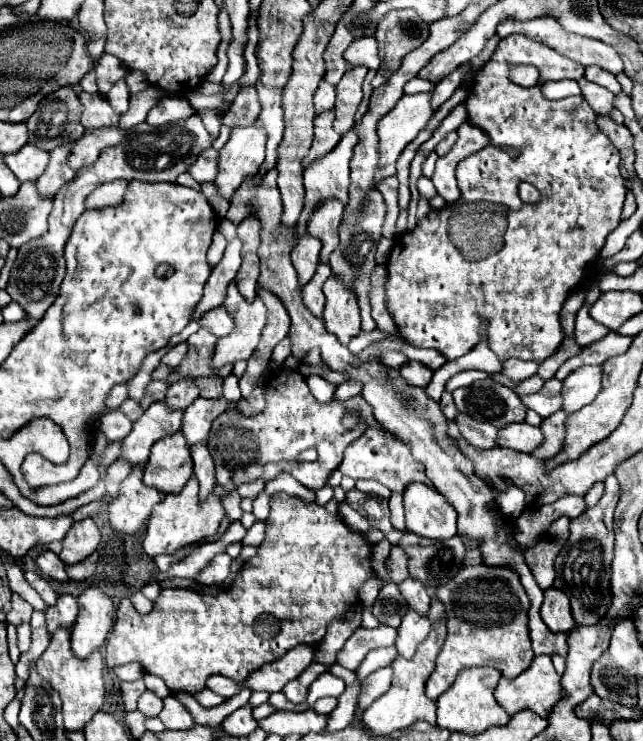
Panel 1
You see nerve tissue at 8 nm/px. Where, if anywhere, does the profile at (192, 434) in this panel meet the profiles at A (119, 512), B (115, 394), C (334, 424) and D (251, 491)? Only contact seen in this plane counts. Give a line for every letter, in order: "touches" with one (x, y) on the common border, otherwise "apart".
A: apart
B: apart
C: touches (213, 422)
D: apart

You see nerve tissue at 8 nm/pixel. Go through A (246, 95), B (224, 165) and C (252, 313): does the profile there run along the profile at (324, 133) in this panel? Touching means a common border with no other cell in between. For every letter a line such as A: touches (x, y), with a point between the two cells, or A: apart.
A: apart
B: apart
C: apart

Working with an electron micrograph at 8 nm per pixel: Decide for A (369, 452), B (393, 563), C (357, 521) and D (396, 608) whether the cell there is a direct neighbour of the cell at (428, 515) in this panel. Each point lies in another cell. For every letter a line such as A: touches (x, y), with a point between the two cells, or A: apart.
A: touches (418, 482)
B: apart
C: apart
D: apart

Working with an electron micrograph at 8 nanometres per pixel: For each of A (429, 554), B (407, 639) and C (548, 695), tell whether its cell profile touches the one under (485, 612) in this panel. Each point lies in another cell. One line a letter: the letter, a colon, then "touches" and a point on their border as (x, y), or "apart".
A: touches (458, 567)
B: apart
C: touches (520, 673)

